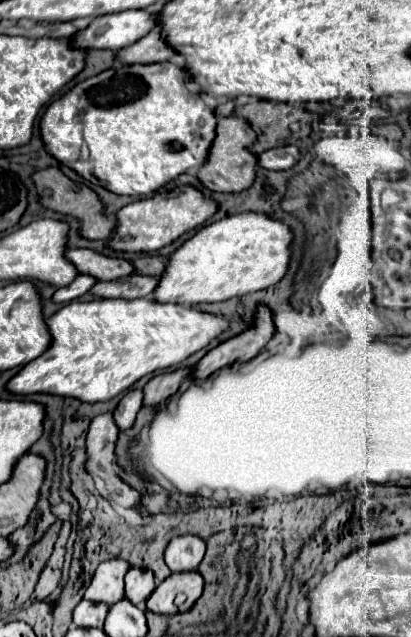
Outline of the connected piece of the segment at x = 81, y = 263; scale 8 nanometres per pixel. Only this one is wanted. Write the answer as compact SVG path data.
M79 248L79 250L67 250L65 258L79 270L79 274L93 276L101 282L105 280L117 280L123 276L133 274L133 266L123 258L109 258L101 256L93 250Z

